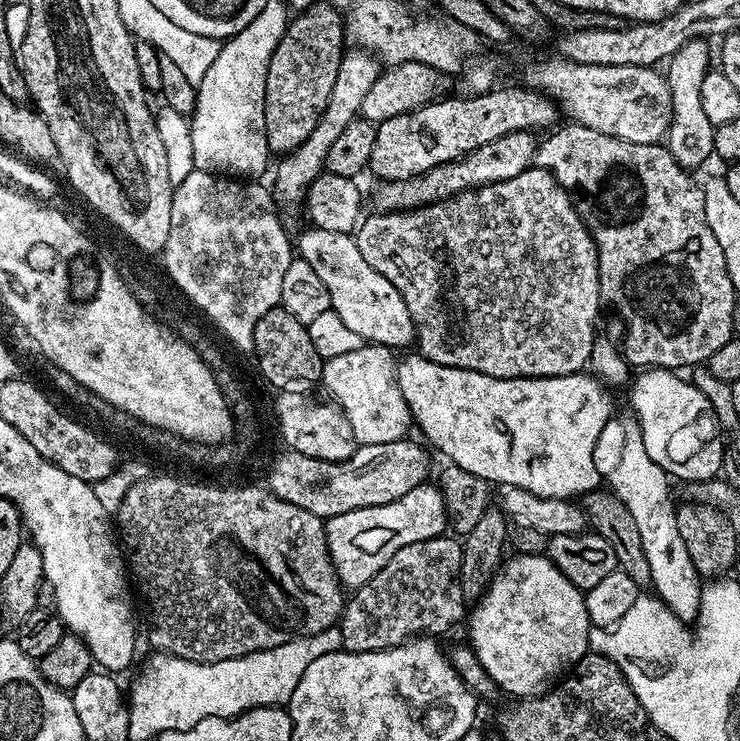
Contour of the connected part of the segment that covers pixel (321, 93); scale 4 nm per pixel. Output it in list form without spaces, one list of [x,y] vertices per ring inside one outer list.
[[[320,2],[312,3],[289,19],[266,75],[266,142],[272,154],[294,151],[310,138],[314,126],[318,126],[318,118],[326,110],[326,102],[330,102],[330,90],[334,90],[334,78],[338,78],[338,66],[346,51],[344,21],[341,13],[339,16],[330,5]]]

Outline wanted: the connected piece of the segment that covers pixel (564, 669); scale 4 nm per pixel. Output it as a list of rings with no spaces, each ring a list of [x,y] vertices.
[[[523,554],[513,555],[511,558],[505,559],[497,568],[495,576],[492,581],[484,589],[484,595],[479,600],[475,601],[473,610],[467,617],[466,625],[468,624],[467,643],[474,650],[474,654],[478,658],[478,662],[482,664],[486,674],[490,676],[500,688],[501,693],[512,695],[512,698],[531,698],[534,696],[543,696],[544,693],[549,692],[552,687],[567,673],[578,661],[584,656],[588,655],[590,649],[588,646],[588,631],[592,629],[590,618],[586,614],[586,602],[584,601],[584,592],[578,586],[574,586],[574,582],[570,582],[570,578],[566,578],[562,574],[562,570],[558,570],[554,566],[552,560],[549,560],[547,555],[541,554],[538,556],[526,556]]]

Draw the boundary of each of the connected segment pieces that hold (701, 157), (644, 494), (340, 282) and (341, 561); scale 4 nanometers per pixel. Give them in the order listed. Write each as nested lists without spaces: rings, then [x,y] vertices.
[[[707,39],[688,41],[666,64],[666,79],[672,99],[672,124],[668,128],[666,147],[672,157],[689,170],[696,170],[699,164],[707,162],[708,156],[713,155],[716,130],[702,110],[702,80],[710,69],[708,45]]]
[[[628,418],[625,424],[609,422],[602,434],[596,437],[596,475],[604,480],[609,489],[615,492],[617,498],[624,503],[626,510],[634,517],[638,526],[638,535],[642,537],[642,550],[646,550],[646,562],[650,562],[651,587],[655,595],[659,596],[665,606],[674,613],[678,619],[685,622],[695,621],[700,614],[700,593],[702,591],[702,577],[694,562],[690,562],[690,554],[686,550],[686,542],[682,542],[682,534],[678,534],[678,518],[676,517],[677,505],[672,504],[672,492],[668,489],[670,477],[654,458],[646,454],[644,439],[640,433],[641,427],[635,419]]]
[[[313,226],[308,230],[309,232],[301,234],[300,244],[298,240],[298,256],[299,259],[310,262],[310,266],[314,266],[314,274],[322,278],[322,286],[326,286],[330,294],[331,311],[336,312],[338,318],[342,318],[342,322],[350,326],[350,330],[362,334],[364,341],[369,344],[381,344],[393,350],[404,348],[407,344],[411,345],[416,335],[416,326],[412,323],[410,312],[406,310],[402,294],[398,294],[395,286],[386,278],[382,278],[382,274],[378,274],[378,270],[374,270],[374,266],[370,266],[366,258],[362,258],[355,239],[349,233],[334,233],[332,230],[322,230]]]
[[[425,482],[389,504],[366,506],[362,510],[327,517],[324,533],[336,577],[345,589],[355,590],[370,582],[370,578],[374,578],[374,574],[378,574],[378,570],[382,570],[382,566],[402,550],[402,546],[445,535],[447,528],[448,515],[439,487]]]

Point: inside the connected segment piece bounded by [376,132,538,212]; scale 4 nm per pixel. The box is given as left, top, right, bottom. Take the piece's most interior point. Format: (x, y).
(506, 158)

